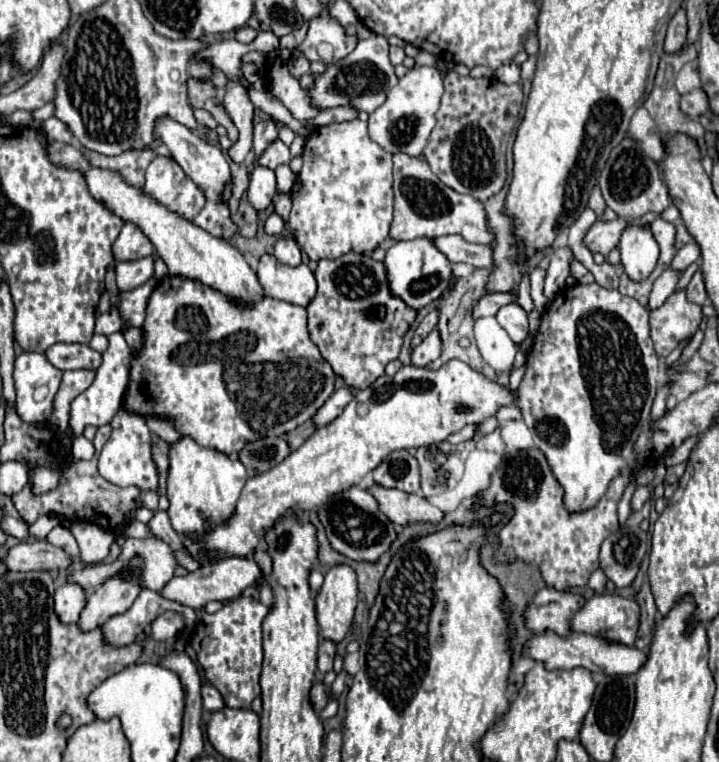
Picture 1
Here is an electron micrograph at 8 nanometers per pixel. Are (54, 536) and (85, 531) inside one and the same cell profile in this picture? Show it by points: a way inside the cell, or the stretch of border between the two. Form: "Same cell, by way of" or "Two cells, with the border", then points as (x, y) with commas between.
Two cells, with the border (67, 525), (68, 529), (73, 533), (73, 536), (75, 537), (75, 540), (77, 541), (77, 544), (80, 548), (79, 562)

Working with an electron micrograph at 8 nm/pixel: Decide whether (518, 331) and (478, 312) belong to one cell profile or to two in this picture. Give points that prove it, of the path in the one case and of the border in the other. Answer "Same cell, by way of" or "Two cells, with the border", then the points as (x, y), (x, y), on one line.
Two cells, with the border (495, 317), (497, 315), (497, 312), (499, 312), (499, 310), (502, 307), (505, 307), (507, 304), (512, 303)

